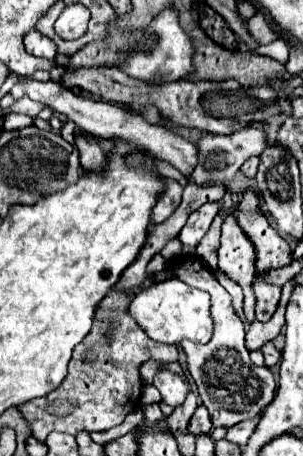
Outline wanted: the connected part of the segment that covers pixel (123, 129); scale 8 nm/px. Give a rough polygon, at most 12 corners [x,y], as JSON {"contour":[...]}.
{"contour":[[20,77],[30,99],[96,137],[128,141],[182,175],[196,147],[122,105]]}

